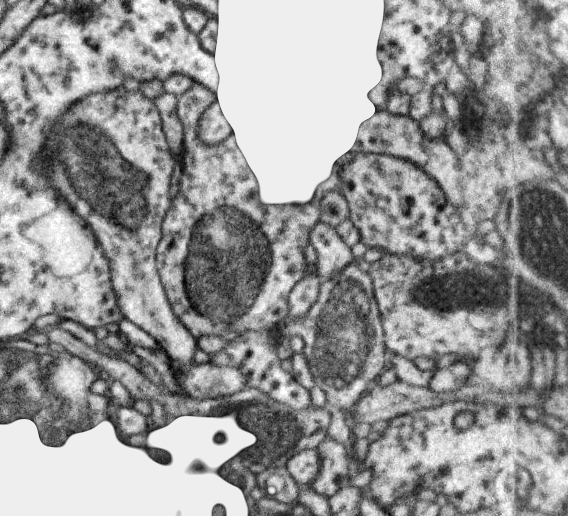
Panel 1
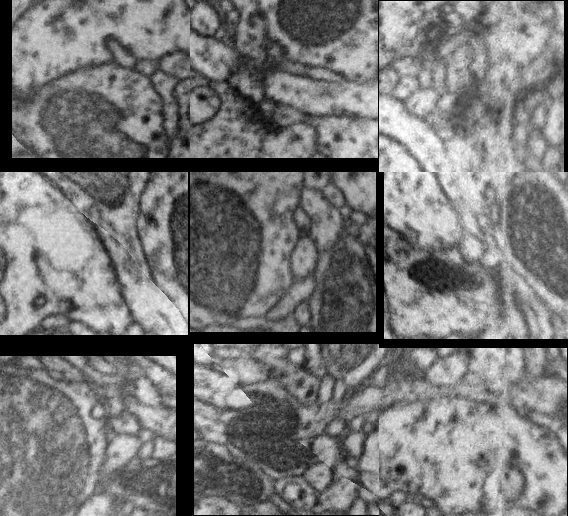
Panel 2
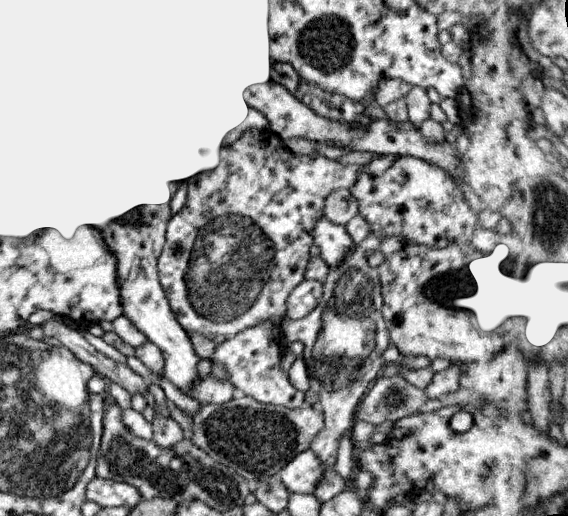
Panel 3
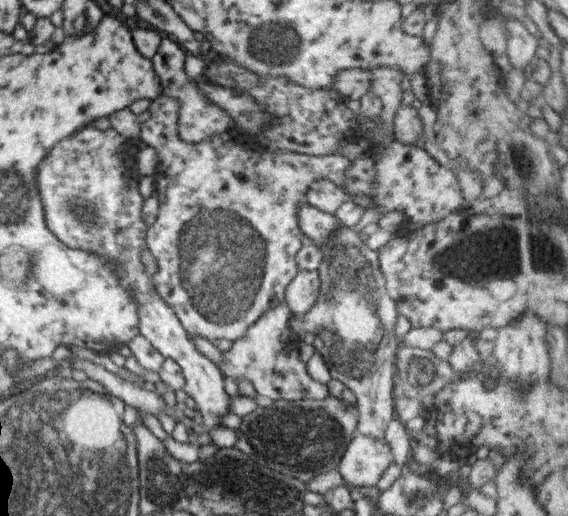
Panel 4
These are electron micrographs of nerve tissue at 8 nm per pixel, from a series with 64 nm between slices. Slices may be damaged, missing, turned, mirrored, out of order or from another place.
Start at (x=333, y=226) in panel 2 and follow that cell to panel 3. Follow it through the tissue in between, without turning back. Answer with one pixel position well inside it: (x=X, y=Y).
(x=333, y=244)

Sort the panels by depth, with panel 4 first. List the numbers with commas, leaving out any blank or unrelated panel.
4, 3, 1, 2

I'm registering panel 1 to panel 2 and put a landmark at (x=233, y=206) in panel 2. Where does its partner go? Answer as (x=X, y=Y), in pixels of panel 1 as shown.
(x=251, y=234)

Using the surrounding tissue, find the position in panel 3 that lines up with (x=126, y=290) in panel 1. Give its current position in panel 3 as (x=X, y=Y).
(x=126, y=291)

